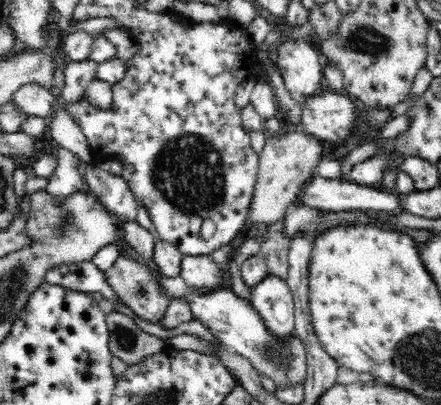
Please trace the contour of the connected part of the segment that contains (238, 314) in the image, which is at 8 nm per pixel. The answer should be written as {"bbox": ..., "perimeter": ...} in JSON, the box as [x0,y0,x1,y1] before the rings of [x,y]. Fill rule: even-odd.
{"bbox":[148,268,306,389],"perimeter":[[[151,268],[148,270],[151,272],[151,277],[159,284],[164,297],[170,301],[182,298],[190,306],[194,320],[200,321],[209,333],[222,343],[222,346],[248,358],[261,375],[274,381],[277,389],[288,388],[294,383],[305,383],[306,352],[302,340],[296,335],[285,342],[278,340],[274,334],[268,332],[268,328],[263,324],[264,320],[248,300],[238,297],[230,288],[201,293],[190,288],[181,276],[165,277],[162,272],[159,273]]]}

